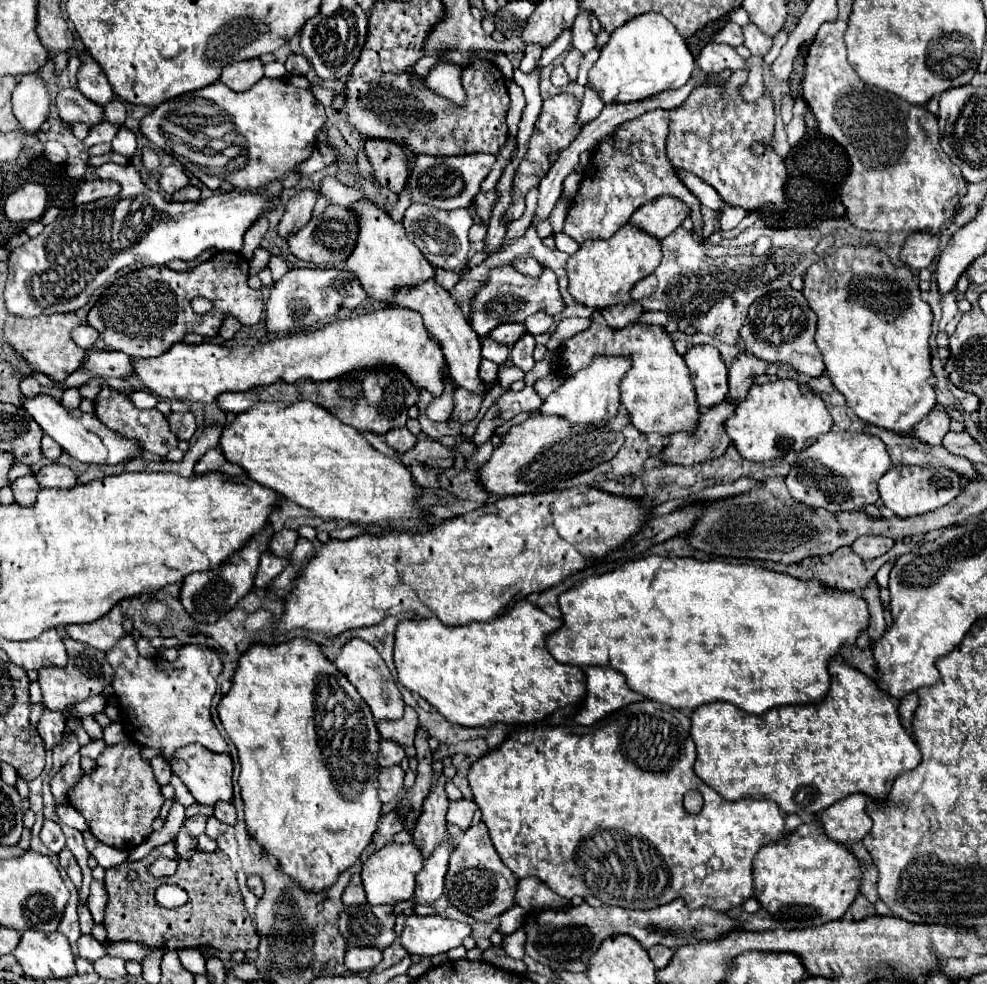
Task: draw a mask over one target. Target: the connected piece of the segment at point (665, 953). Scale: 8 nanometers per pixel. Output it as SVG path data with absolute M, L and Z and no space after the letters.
M661 946L649 948L647 952L649 952L649 956L651 956L651 960L653 960L653 964L655 964L657 968L665 968L665 966L671 962L671 958L673 958L673 950L661 948Z

